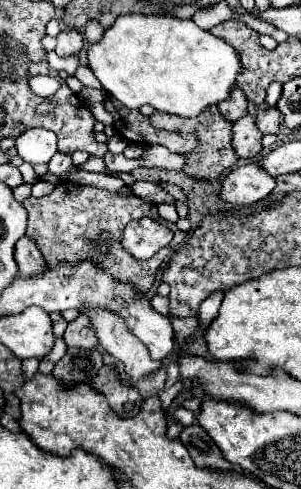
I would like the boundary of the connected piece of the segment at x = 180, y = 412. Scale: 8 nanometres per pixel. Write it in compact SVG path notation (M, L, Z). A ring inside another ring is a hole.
M180 407L175 411L173 421L175 421L175 423L179 423L179 425L183 425L183 427L187 427L187 425L193 425L197 419L195 419L193 412L185 409L184 407Z

